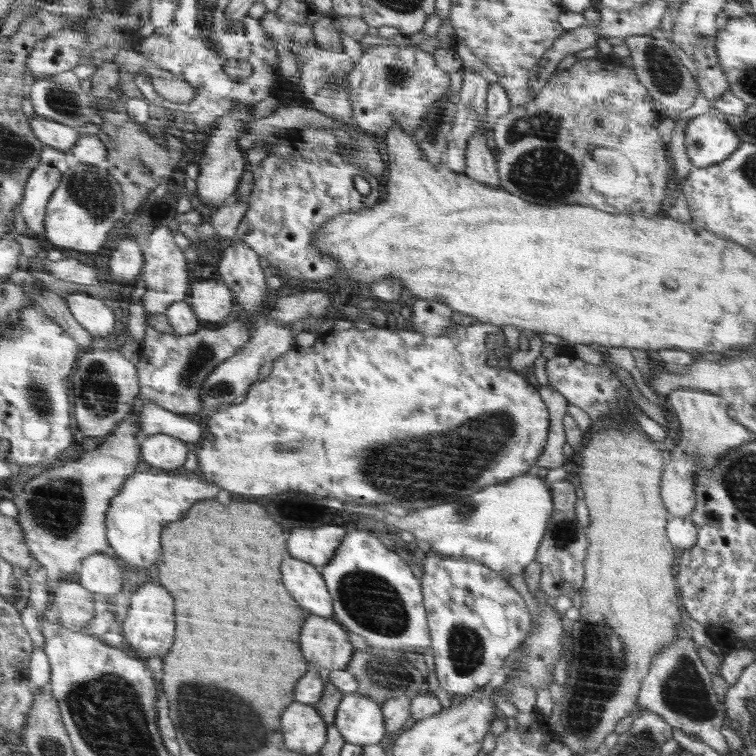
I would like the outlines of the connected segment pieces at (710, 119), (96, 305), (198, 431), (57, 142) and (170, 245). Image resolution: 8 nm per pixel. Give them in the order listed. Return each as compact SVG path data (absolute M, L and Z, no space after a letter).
M711 110L708 113L695 116L687 123L684 129L684 145L693 168L706 168L716 163L722 163L732 152L738 151L744 143L740 140L739 133L728 125L724 116L724 113Z
M74 294L68 300L72 313L94 336L110 339L114 324L118 324L114 312L88 294Z
M148 402L142 408L142 425L140 438L154 434L168 434L184 443L200 443L204 428L197 417L179 416L161 408L158 404Z
M35 114L31 120L35 133L46 145L50 145L60 150L71 152L80 142L81 134L78 129L62 124L61 122L44 118L40 114Z
M170 224L158 225L150 233L150 244L143 251L144 264L142 275L146 292L142 296L142 304L146 314L164 313L172 303L184 301L188 284L187 261L183 250L175 243L175 237L170 231Z

